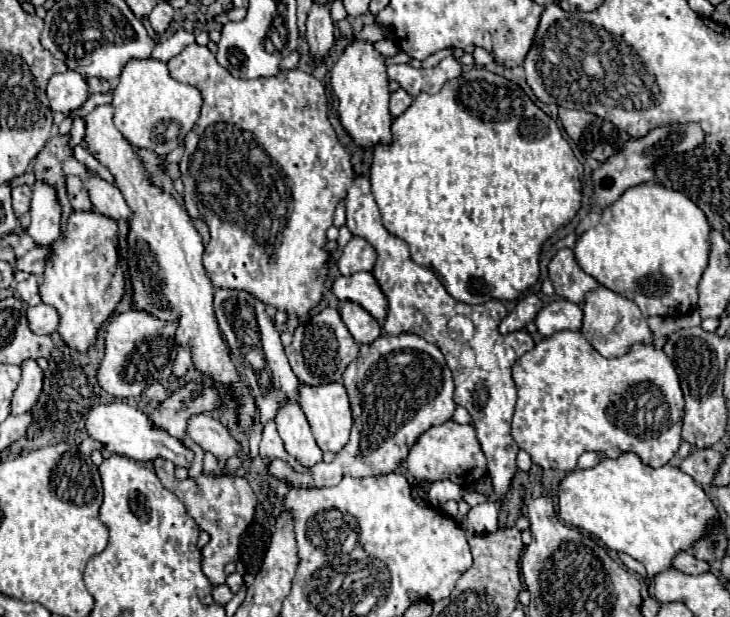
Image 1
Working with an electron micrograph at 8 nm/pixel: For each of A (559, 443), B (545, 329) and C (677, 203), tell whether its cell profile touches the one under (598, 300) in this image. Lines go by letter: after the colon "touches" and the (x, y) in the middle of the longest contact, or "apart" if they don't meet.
A: touches (613, 356)
B: touches (582, 316)
C: touches (625, 297)

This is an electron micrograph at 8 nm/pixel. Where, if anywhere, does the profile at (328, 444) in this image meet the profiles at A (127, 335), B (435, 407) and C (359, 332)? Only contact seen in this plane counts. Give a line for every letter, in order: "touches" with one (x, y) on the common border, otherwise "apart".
A: apart
B: touches (351, 417)
C: apart

